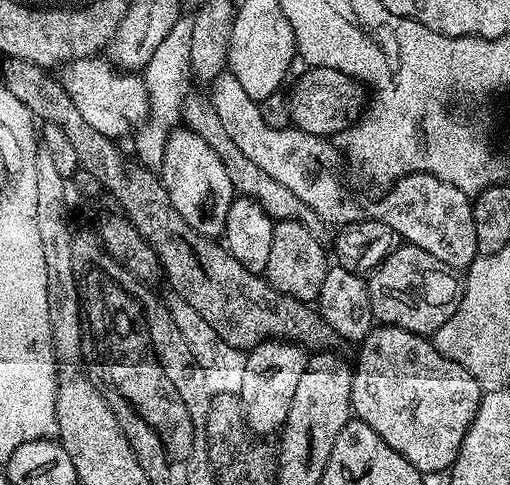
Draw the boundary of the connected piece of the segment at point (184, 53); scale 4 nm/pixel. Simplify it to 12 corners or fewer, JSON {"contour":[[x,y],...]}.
{"contour":[[180,16],[142,69],[147,122],[135,157],[159,171],[190,82],[192,20]]}

